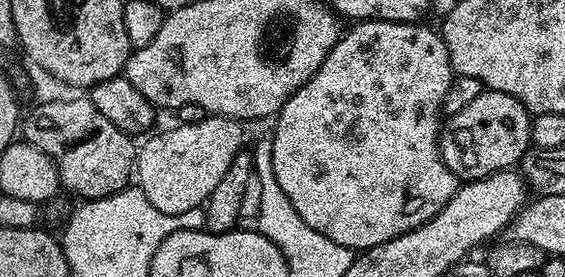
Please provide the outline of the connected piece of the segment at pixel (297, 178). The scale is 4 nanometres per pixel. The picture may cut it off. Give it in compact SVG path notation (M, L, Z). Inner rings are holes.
M361 20L353 23L352 29L349 32L347 29L337 44L332 47L330 54L326 54L322 66L280 107L280 111L274 117L274 123L276 123L276 130L273 133L274 176L282 192L288 196L292 206L301 215L306 225L325 235L326 238L330 238L330 242L336 242L339 246L353 250L367 250L382 242L390 242L407 232L413 232L416 228L421 228L427 220L433 220L438 210L442 210L442 206L446 206L446 202L450 202L450 198L456 193L457 178L440 156L440 129L444 99L446 92L450 90L454 73L443 35L437 29L435 32L426 25L427 23L424 22L403 24L389 20Z

